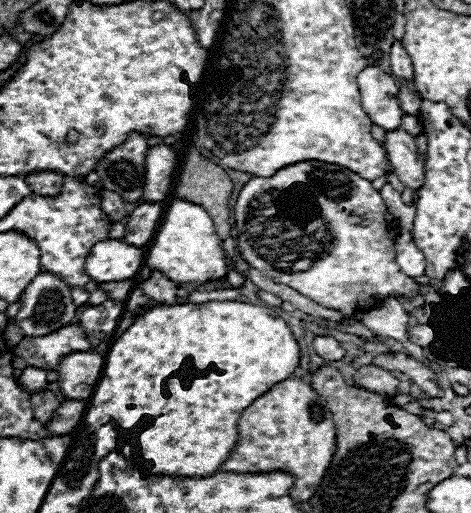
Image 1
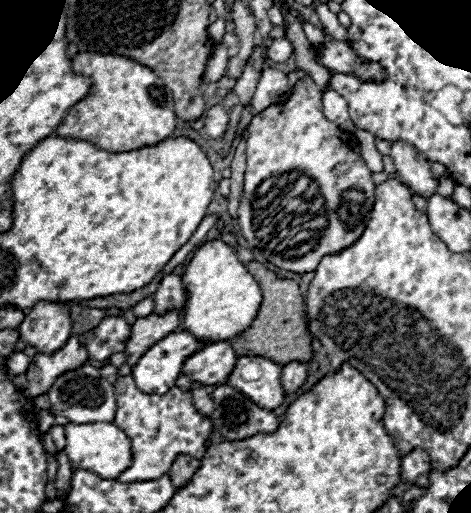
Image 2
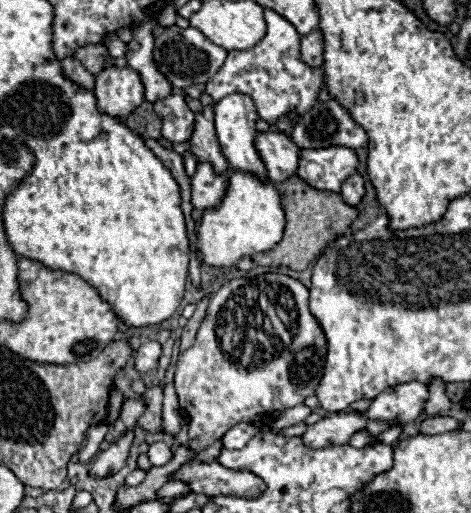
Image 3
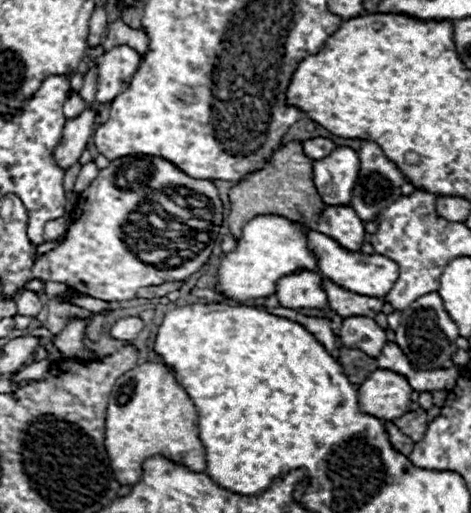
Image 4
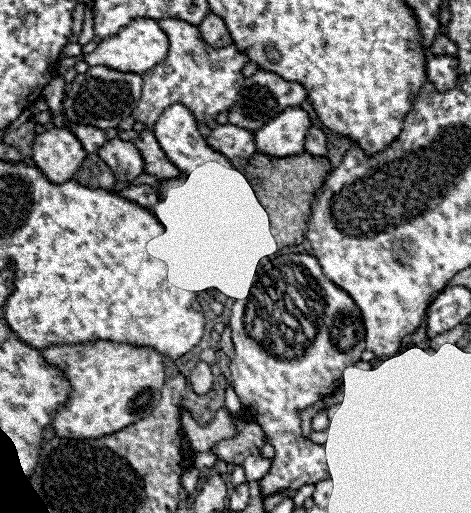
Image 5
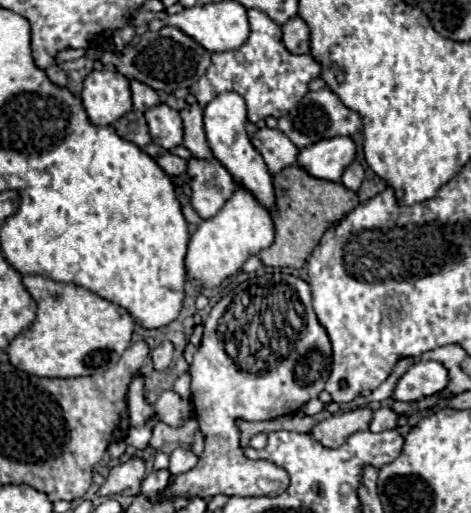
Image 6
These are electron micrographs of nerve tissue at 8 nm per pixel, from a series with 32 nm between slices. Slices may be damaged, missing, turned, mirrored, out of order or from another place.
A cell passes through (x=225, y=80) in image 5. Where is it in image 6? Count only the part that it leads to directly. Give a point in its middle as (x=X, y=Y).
(x=272, y=82)

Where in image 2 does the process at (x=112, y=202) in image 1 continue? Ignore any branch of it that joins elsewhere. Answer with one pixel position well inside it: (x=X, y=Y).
(x=202, y=400)

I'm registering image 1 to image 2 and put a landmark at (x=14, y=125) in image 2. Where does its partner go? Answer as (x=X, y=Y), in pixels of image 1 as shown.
(x=203, y=507)

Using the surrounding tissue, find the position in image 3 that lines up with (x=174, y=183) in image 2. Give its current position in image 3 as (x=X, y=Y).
(x=145, y=284)

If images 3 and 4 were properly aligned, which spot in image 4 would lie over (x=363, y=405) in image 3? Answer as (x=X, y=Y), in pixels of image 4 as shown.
(x=105, y=110)

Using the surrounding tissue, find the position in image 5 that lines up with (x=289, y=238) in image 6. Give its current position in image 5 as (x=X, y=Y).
(x=280, y=220)

